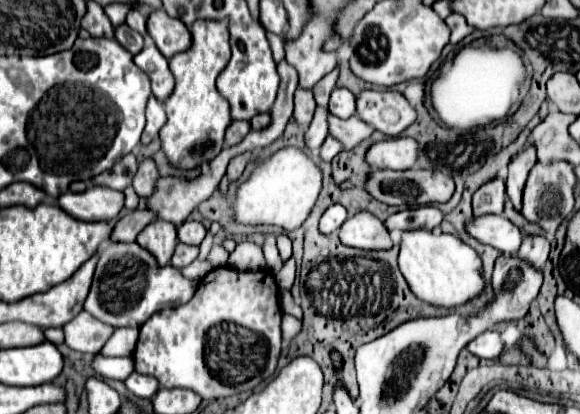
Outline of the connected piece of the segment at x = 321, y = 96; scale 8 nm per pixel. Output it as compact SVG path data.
M336 68L334 72L330 72L328 76L324 76L324 78L312 88L318 106L322 106L322 108L328 106L328 96L330 96L330 92L332 92L334 86L336 86L336 78L338 78L338 68Z

